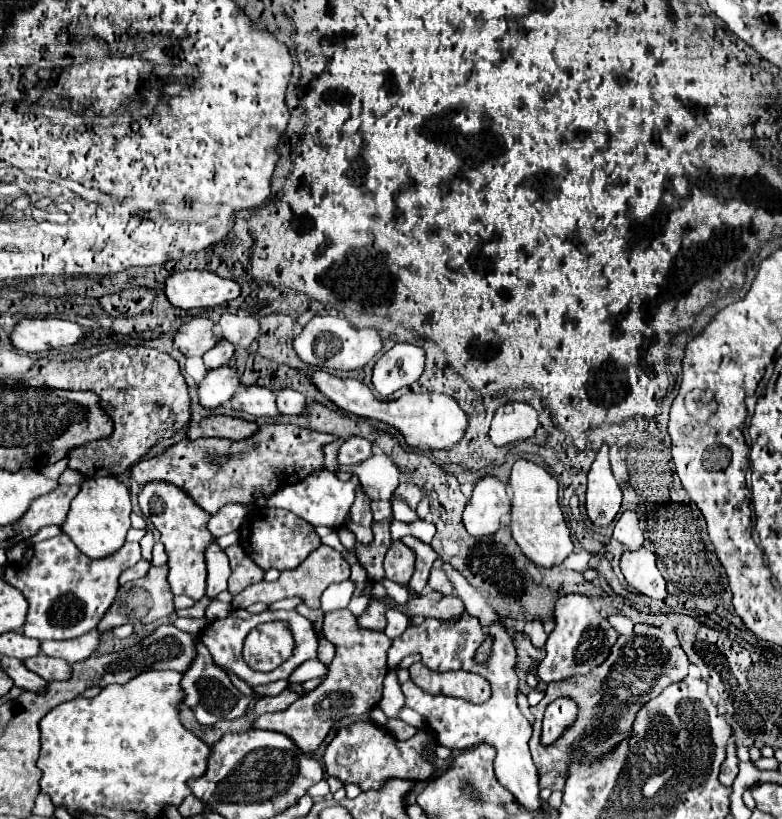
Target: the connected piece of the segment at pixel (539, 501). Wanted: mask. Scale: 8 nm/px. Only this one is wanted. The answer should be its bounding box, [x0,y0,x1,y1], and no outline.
[511,459,573,567]

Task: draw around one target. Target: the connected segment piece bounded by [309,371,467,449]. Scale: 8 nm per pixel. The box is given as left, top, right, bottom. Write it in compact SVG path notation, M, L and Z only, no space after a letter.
M311 371L309 379L311 385L317 387L339 409L395 427L405 437L405 443L415 449L449 449L463 437L467 427L467 415L449 395L405 393L399 399L377 399L371 389L357 379L341 379L327 371Z

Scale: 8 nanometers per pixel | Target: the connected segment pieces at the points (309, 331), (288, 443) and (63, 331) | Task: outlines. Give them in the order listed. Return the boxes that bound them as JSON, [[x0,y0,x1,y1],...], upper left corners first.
[[293,315,383,371],[131,425,339,515],[11,319,87,353]]

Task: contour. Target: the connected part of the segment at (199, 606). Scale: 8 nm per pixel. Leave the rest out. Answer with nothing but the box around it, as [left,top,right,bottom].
[177,597,211,619]

